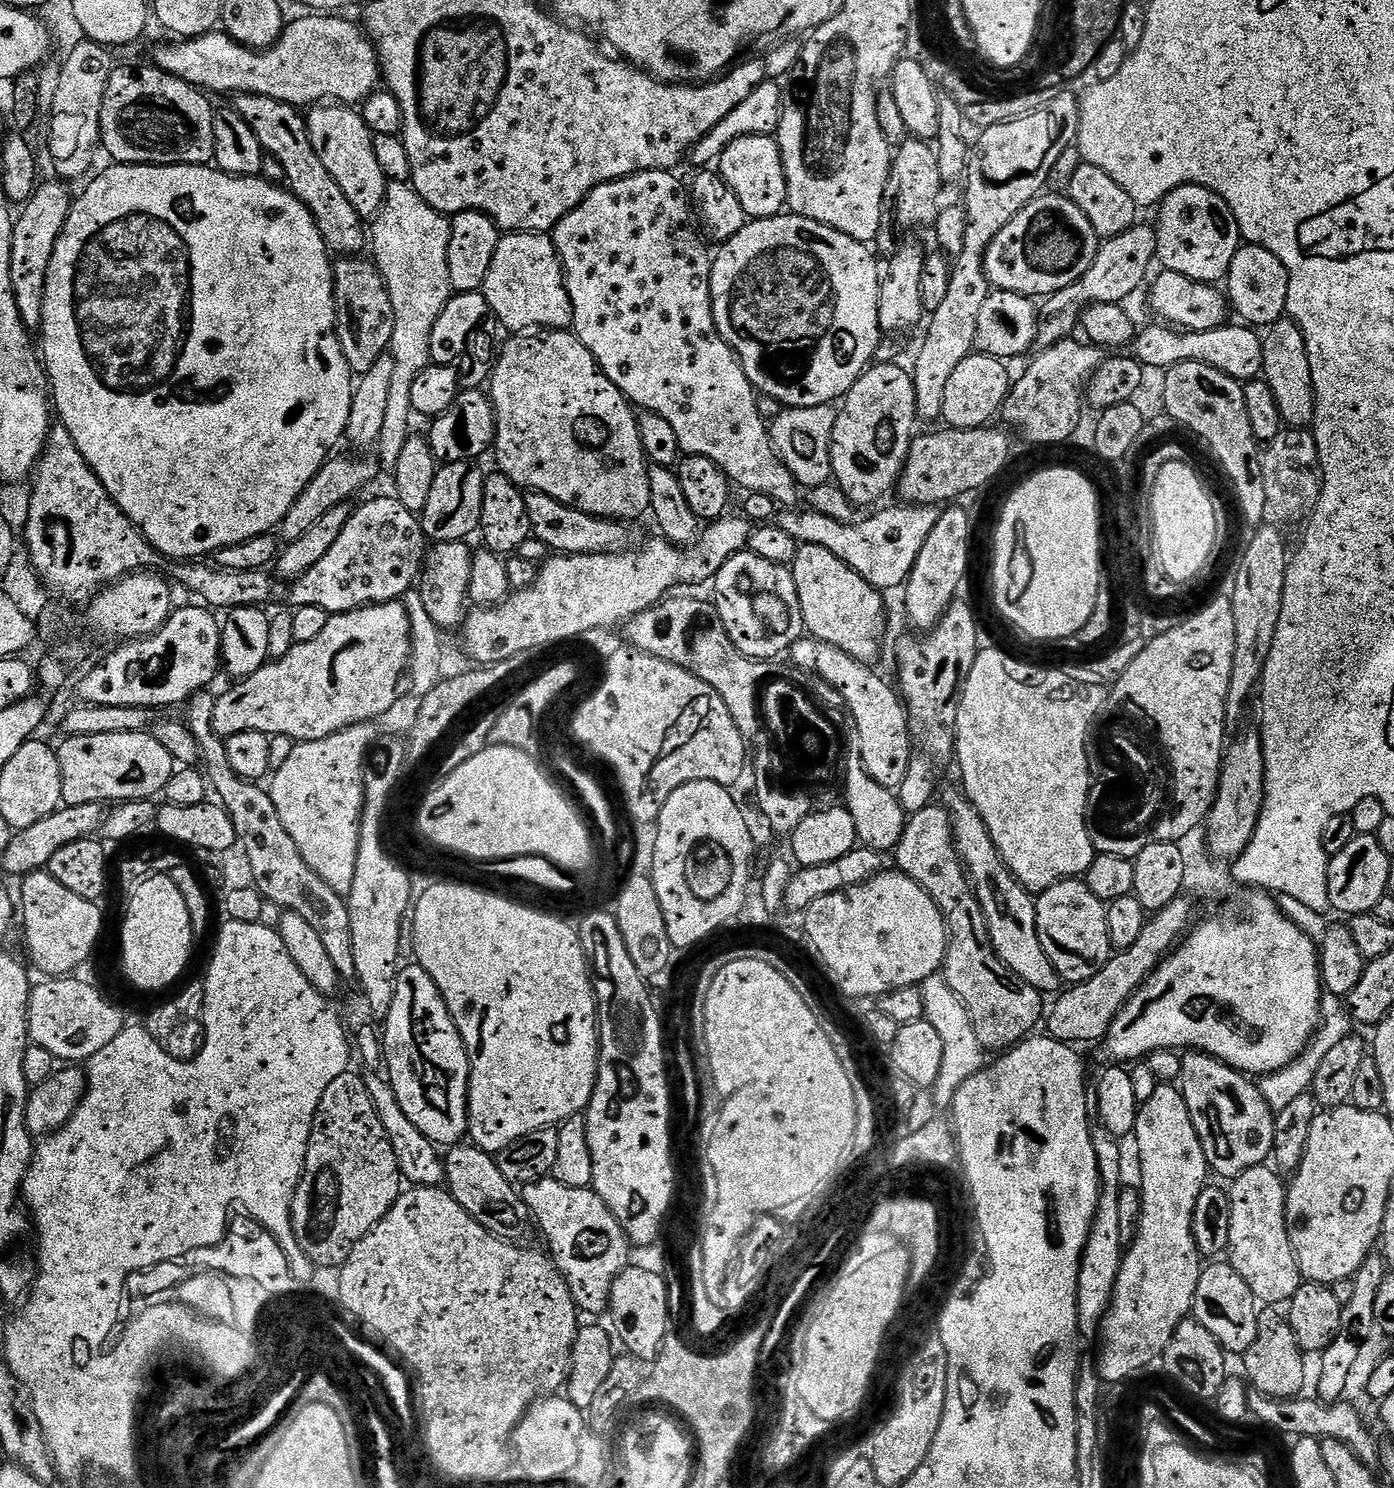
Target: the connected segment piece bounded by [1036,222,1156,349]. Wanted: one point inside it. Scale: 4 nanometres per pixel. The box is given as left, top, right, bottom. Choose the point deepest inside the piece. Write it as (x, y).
(1121, 264)

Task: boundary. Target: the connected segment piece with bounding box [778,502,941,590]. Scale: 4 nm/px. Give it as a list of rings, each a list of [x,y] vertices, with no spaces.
[[[896,502],[893,508],[884,508],[881,512],[873,514],[869,520],[860,520],[857,524],[843,524],[824,512],[792,512],[796,510],[784,510],[779,513],[778,523],[790,538],[796,540],[797,545],[809,544],[810,546],[822,546],[830,550],[834,558],[842,558],[850,570],[857,572],[871,588],[887,590],[887,588],[899,589],[908,583],[908,575],[912,573],[912,567],[918,562],[918,554],[922,554],[922,546],[926,546],[926,538],[930,538],[930,530],[938,526],[938,518],[941,509],[934,504],[909,504]]]

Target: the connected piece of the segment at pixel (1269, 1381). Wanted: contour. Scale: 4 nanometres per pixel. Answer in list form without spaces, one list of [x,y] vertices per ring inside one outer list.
[[[1275,1307],[1263,1309],[1258,1318],[1258,1338],[1254,1338],[1254,1346],[1242,1354],[1244,1372],[1247,1383],[1257,1393],[1272,1399],[1294,1399],[1299,1397],[1304,1388],[1304,1360],[1306,1354],[1298,1346],[1298,1338],[1294,1338],[1294,1330],[1287,1319],[1280,1316]]]

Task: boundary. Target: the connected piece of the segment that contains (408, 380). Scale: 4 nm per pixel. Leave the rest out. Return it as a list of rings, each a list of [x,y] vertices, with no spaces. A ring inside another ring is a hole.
[[[389,183],[384,204],[370,224],[370,256],[382,274],[390,294],[390,306],[394,306],[394,334],[390,349],[394,358],[394,378],[390,382],[382,434],[374,445],[375,451],[380,451],[381,469],[388,474],[395,473],[398,457],[402,455],[410,435],[408,423],[414,420],[410,390],[418,374],[433,363],[430,338],[434,334],[434,322],[438,322],[438,314],[446,310],[454,295],[448,265],[451,237],[451,219],[427,204],[412,189],[411,183]]]

